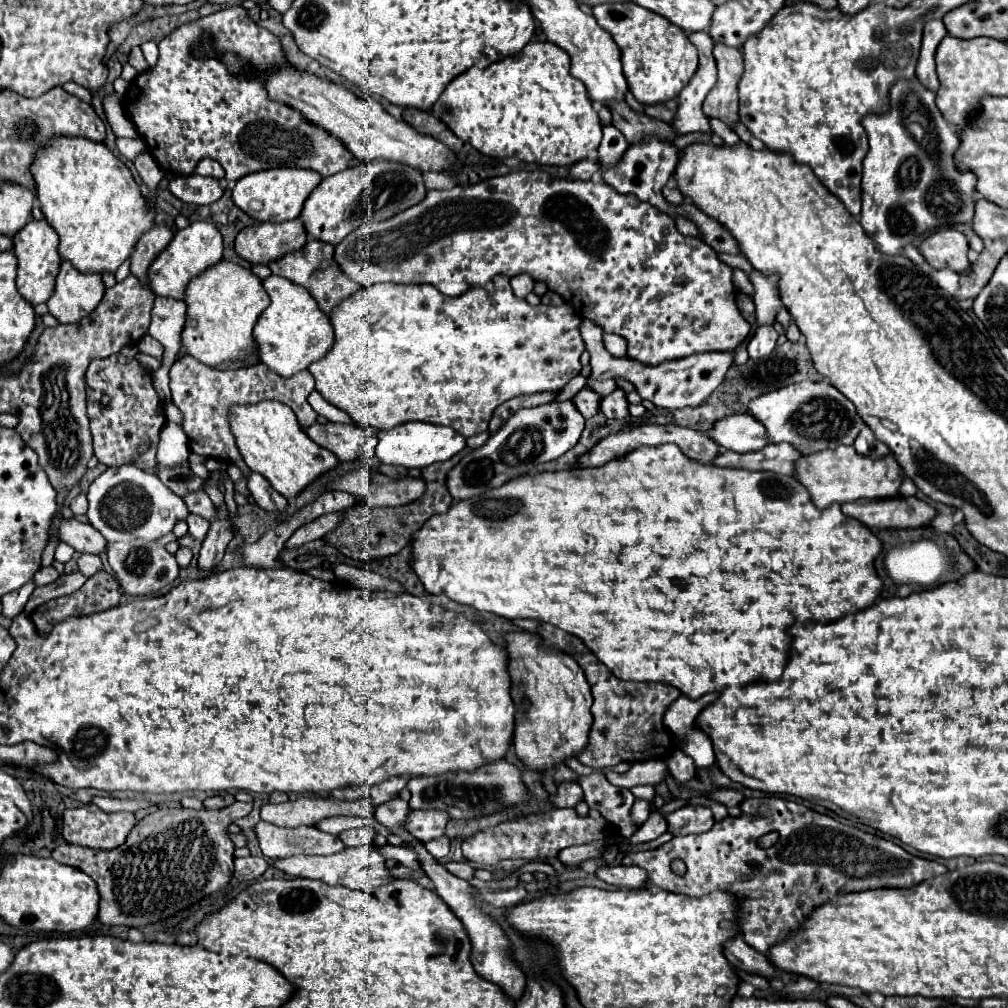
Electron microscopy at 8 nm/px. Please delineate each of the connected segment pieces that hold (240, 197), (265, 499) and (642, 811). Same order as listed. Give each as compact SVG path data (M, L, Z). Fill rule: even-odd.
M272 168L256 174L246 174L232 188L234 204L244 210L248 216L260 222L284 222L298 218L302 212L302 204L308 194L322 182L322 176L314 170L300 168Z
M250 472L246 476L248 482L248 490L252 494L252 498L256 500L256 504L260 504L260 508L264 510L272 510L272 512L284 512L286 510L286 498L282 494L278 494L264 476Z
M636 800L634 806L632 806L632 818L638 822L638 824L644 824L646 818L650 814L650 804L646 800Z

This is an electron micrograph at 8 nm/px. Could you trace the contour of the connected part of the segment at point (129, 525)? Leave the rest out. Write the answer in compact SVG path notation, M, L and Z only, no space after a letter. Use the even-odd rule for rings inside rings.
M124 464L120 468L108 468L100 474L88 488L88 520L90 524L108 540L128 540L128 538L146 538L158 540L164 534L172 532L178 518L186 520L188 508L182 498L178 498L170 488L160 484L156 474L144 472L134 464Z

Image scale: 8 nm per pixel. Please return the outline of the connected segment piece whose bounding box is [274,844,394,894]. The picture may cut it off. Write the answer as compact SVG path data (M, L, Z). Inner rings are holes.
M374 844L370 846L352 846L344 848L342 852L330 854L330 856L290 856L290 858L280 858L274 862L274 866L288 876L296 878L310 878L310 880L322 880L330 886L346 886L350 890L362 890L372 894L376 888L388 884L394 880L390 870L386 868L386 858L378 852Z

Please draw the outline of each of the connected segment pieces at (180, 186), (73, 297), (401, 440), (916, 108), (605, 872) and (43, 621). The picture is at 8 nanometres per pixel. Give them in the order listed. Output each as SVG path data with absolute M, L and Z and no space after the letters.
M180 176L170 180L168 188L178 200L188 204L198 204L198 206L212 204L220 200L220 196L224 194L220 180L206 178L206 176Z
M64 260L56 276L54 292L46 300L46 306L60 324L72 324L88 316L102 296L104 284L100 274L84 274Z
M412 422L412 424L402 424L400 428L392 428L388 432L378 434L378 448L376 456L380 458L382 464L392 464L392 466L406 466L406 468L424 468L434 462L444 462L456 456L466 448L466 438L454 432L448 426L436 426L428 422Z
M900 78L888 92L890 108L882 114L866 114L862 124L870 138L870 150L864 158L862 170L862 216L860 224L878 244L884 254L900 254L906 244L928 230L954 224L970 224L976 202L976 176L972 172L960 174L954 166L954 152L960 144L956 132L946 124L944 116L934 104L934 92L922 86L918 78Z
M604 866L598 870L598 878L618 888L644 888L648 884L648 874L638 866Z
M100 570L86 584L68 596L54 598L32 612L32 622L42 634L48 634L54 624L68 616L88 616L120 604L120 586L114 576Z

